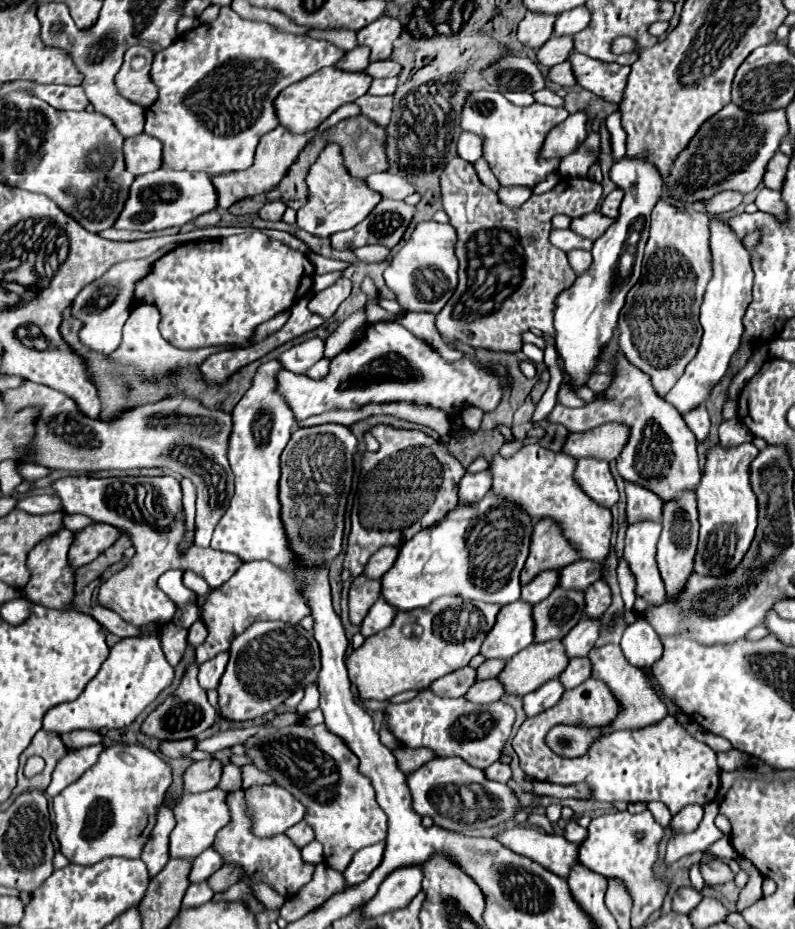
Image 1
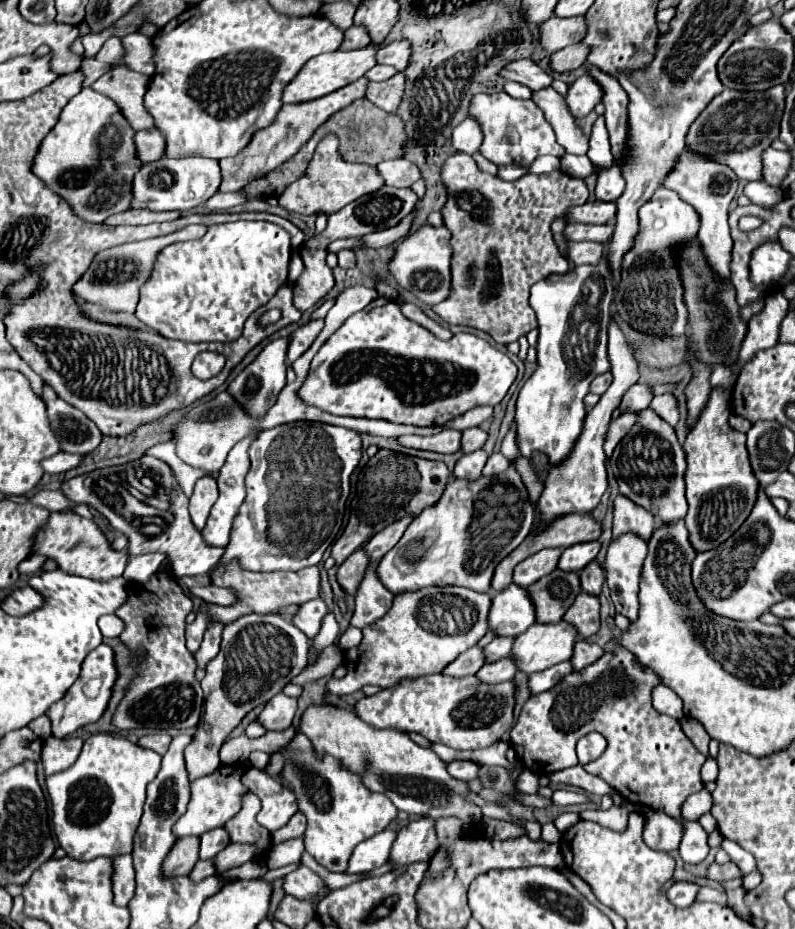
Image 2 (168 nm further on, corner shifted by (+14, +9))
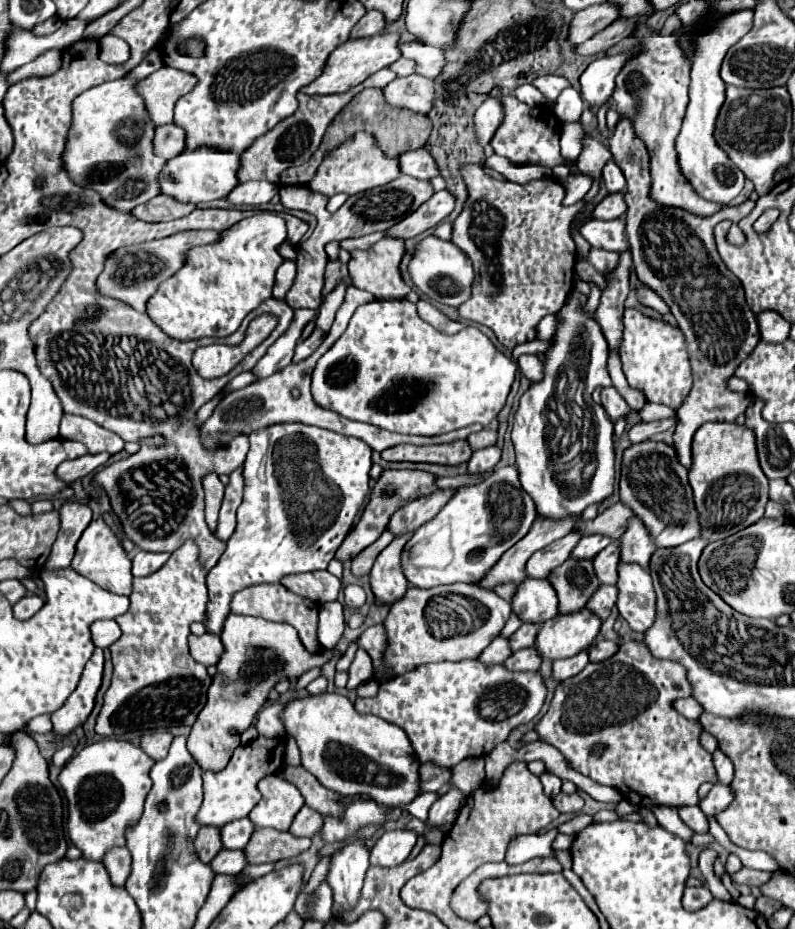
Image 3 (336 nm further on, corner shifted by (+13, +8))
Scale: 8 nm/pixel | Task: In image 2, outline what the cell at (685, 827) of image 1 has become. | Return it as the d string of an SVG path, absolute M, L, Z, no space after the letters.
M702 788L694 796L688 796L686 804L682 806L682 818L684 820L698 820L702 814L710 812L712 804L714 804L712 802L712 794L706 788Z

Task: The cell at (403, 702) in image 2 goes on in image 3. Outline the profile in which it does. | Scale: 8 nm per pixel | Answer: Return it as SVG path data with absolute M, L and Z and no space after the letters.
M465 659L457 663L443 661L443 663L421 665L411 673L393 677L379 685L379 693L375 697L371 699L359 697L355 701L355 709L359 713L371 713L383 717L385 721L391 721L401 729L405 729L415 749L415 755L419 757L421 763L435 761L441 767L453 767L467 757L489 755L495 749L495 745L503 743L515 727L537 717L545 701L545 693L547 691L539 673L509 673L501 665L487 667L475 659Z

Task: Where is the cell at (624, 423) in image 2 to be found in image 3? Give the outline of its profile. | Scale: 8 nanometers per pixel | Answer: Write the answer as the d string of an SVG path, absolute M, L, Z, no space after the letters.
M665 419L665 421L651 421L651 423L637 423L633 425L629 431L627 431L627 439L631 443L639 443L639 441L645 441L649 437L653 437L655 433L661 433L669 427L675 425L675 419Z

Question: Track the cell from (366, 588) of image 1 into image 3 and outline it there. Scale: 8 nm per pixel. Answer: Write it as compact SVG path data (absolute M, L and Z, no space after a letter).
M385 531L373 545L369 545L369 547L363 549L359 555L355 555L355 557L351 559L351 573L353 573L355 577L367 575L367 573L371 571L371 565L373 565L375 557L389 545L391 539L393 539L393 535L391 535L389 531Z

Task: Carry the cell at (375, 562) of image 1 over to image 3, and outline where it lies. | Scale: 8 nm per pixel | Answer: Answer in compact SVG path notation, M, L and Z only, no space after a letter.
M443 489L439 493L433 493L433 497L421 497L411 501L409 505L401 507L389 521L387 529L393 533L393 537L401 537L407 533L417 531L425 521L429 521L437 511L449 501L453 489Z

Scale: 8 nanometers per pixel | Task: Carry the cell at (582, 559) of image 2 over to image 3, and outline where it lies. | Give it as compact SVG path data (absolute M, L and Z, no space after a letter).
M589 535L581 537L581 541L575 545L571 559L593 559L601 549L605 549L611 543L609 537L605 535Z

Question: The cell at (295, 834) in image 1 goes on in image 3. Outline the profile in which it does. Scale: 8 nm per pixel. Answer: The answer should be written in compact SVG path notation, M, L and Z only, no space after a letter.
M303 805L301 811L293 819L289 833L295 835L295 837L313 837L313 835L319 833L321 827L323 827L323 817L317 811Z

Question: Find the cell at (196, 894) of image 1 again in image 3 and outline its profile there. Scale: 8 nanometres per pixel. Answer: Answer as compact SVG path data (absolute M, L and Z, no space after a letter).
M221 849L219 855L215 855L211 859L211 869L213 873L225 873L225 875L235 875L239 871L243 871L243 867L247 865L245 863L245 857L243 857L243 851L229 851L229 849Z

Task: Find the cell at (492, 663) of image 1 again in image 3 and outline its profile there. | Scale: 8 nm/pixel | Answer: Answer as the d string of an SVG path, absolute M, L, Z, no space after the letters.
M523 623L523 625L509 637L509 647L511 647L511 651L519 651L519 649L525 649L525 647L531 647L533 641L535 641L537 629L539 629L539 625Z

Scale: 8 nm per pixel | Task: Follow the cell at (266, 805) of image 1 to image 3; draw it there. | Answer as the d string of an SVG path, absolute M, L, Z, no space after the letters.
M267 775L259 781L261 801L249 813L249 819L255 827L271 827L287 831L297 811L305 805L299 789L279 775Z

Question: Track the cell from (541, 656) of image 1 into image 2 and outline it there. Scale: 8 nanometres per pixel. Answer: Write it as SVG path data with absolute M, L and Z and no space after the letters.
M566 620L556 624L534 624L516 638L512 656L518 660L520 670L534 674L570 660L576 636L578 630Z

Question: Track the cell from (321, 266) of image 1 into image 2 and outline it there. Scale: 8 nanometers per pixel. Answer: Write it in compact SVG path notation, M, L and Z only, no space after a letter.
M343 249L337 253L338 266L349 269L356 265L356 254L352 250Z

